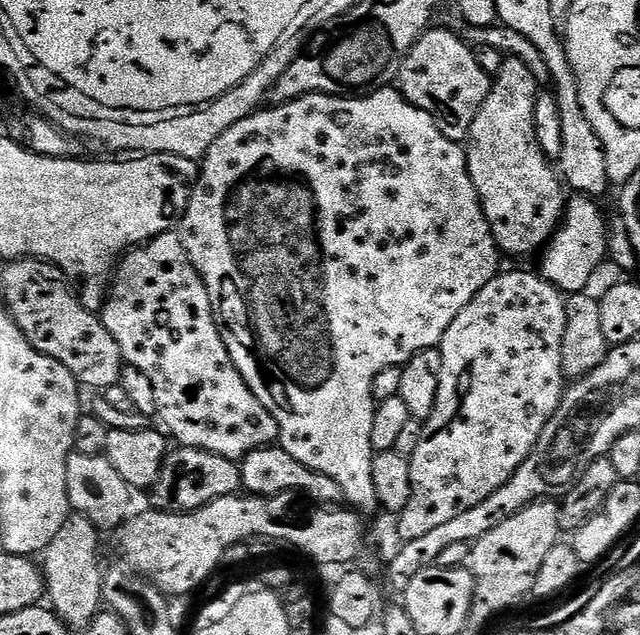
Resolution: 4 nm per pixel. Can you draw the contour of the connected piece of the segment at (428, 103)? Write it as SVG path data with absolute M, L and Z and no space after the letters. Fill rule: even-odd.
M428 27L422 38L413 46L413 50L409 50L405 62L399 67L397 88L413 106L425 110L425 114L435 119L445 138L463 142L466 141L469 130L473 126L473 118L477 118L489 94L493 80L485 74L485 70L481 70L481 66L477 66L475 48L464 37L463 41L457 33L450 32L447 28L435 27Z

